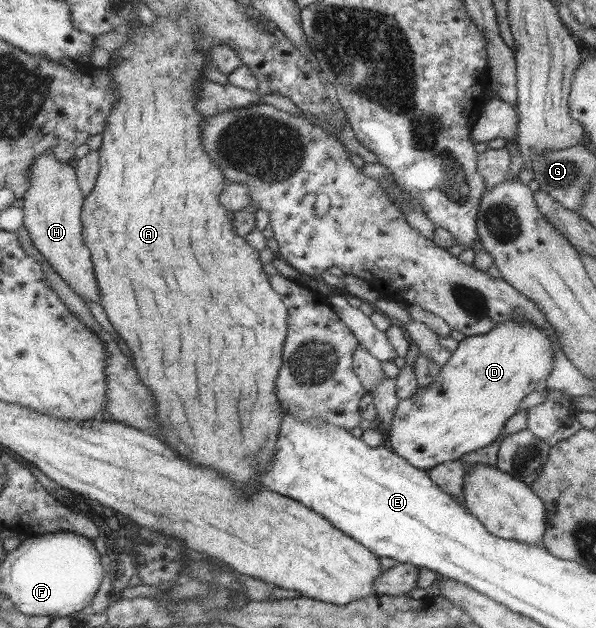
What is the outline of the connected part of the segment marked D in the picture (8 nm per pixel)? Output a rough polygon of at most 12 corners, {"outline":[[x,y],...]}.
{"outline":[[518,319],[465,336],[385,436],[428,472],[492,444],[554,346]]}

